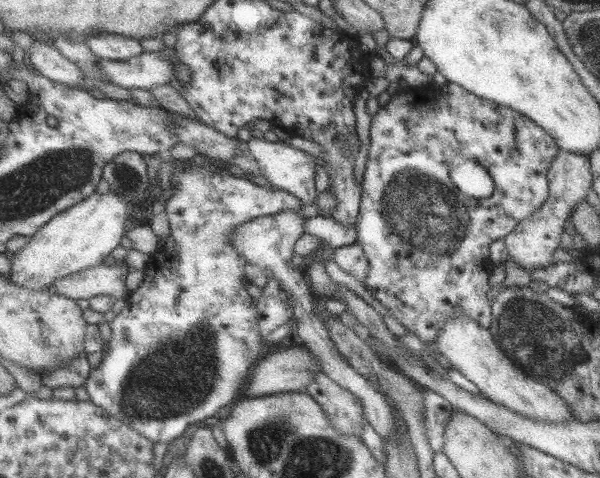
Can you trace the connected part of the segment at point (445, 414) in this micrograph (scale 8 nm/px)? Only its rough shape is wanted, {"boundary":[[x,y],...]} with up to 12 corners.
{"boundary":[[423,388],[427,443],[437,453],[455,409]]}

